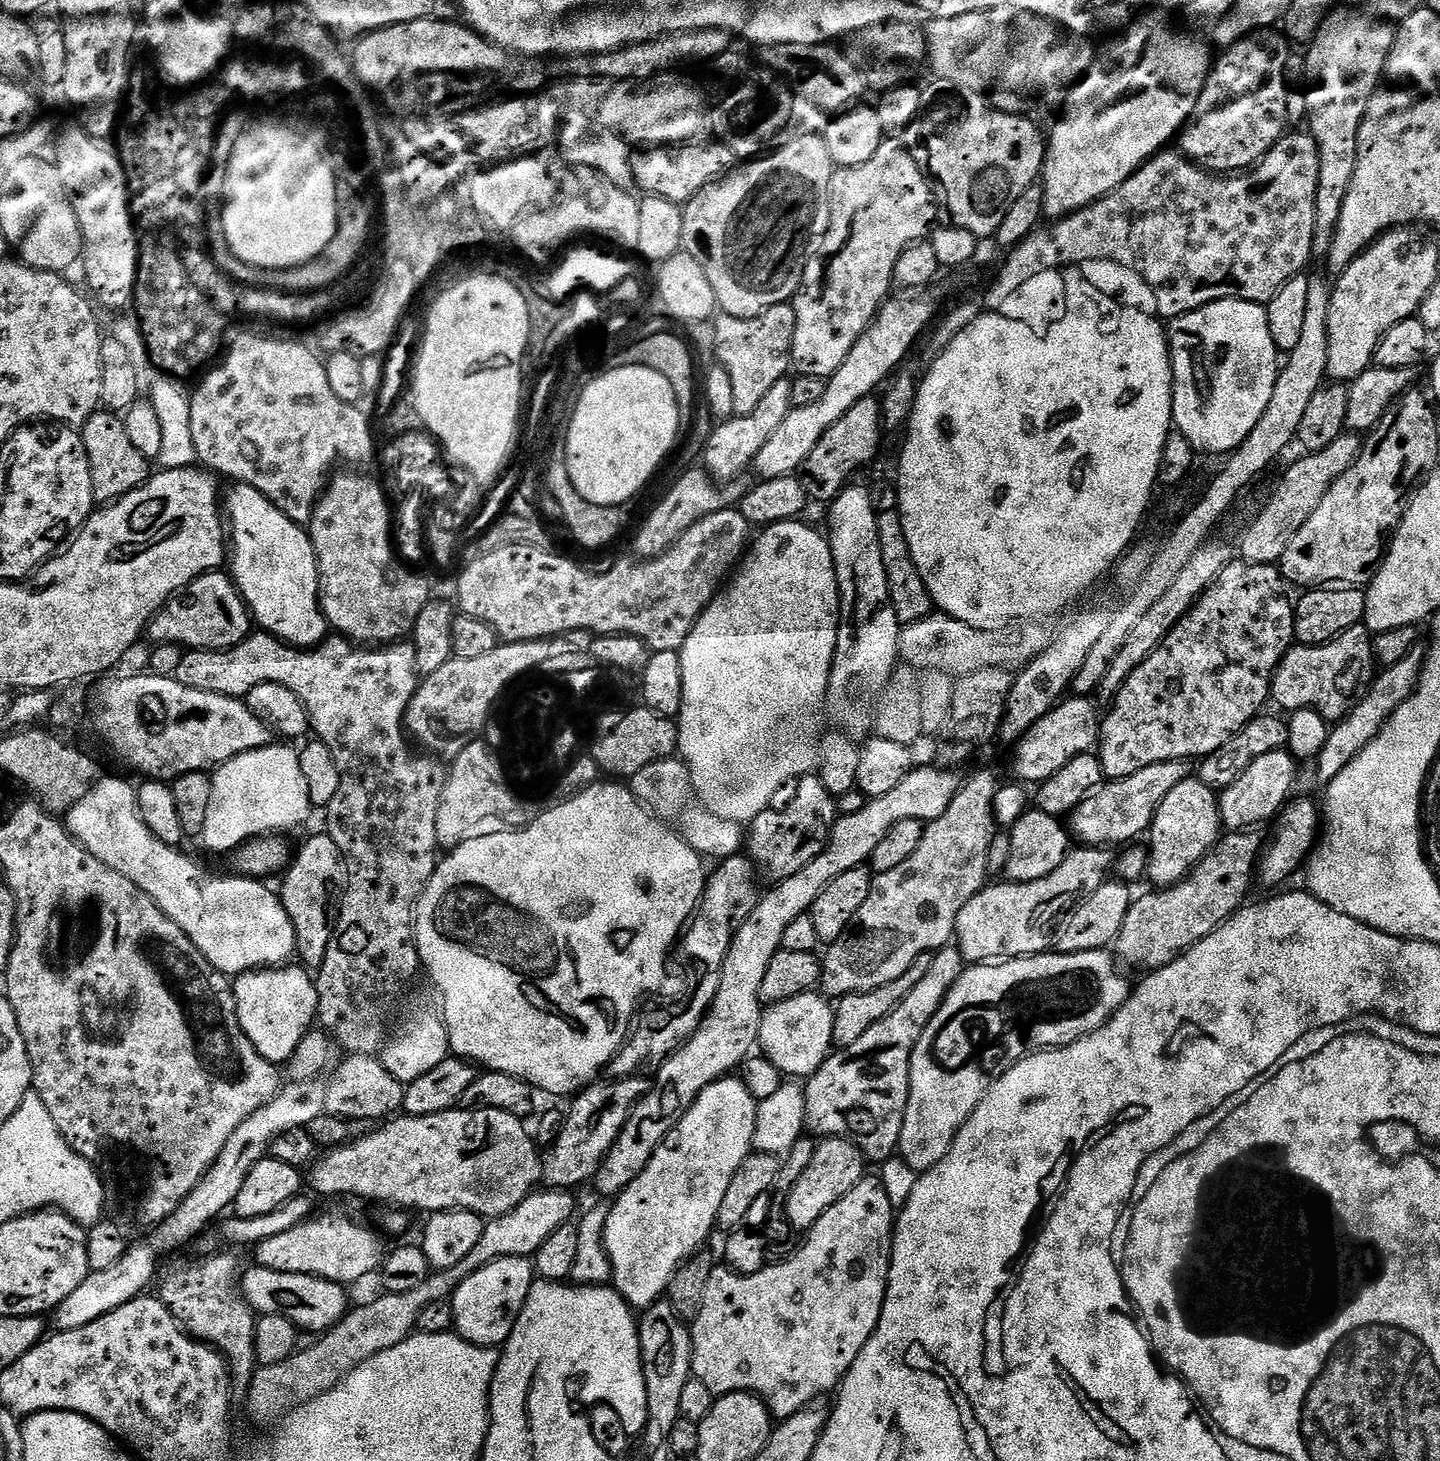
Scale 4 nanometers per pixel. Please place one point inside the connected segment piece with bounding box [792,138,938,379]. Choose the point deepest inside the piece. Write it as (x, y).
(884, 206)

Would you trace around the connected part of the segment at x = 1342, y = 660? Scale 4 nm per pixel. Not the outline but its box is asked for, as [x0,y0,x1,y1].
[1270,623,1377,724]

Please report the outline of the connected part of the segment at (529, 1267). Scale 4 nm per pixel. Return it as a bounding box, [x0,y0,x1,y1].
[450,1256,534,1348]

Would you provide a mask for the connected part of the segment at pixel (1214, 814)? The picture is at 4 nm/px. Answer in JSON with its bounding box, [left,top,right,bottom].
[1147,778,1222,889]

